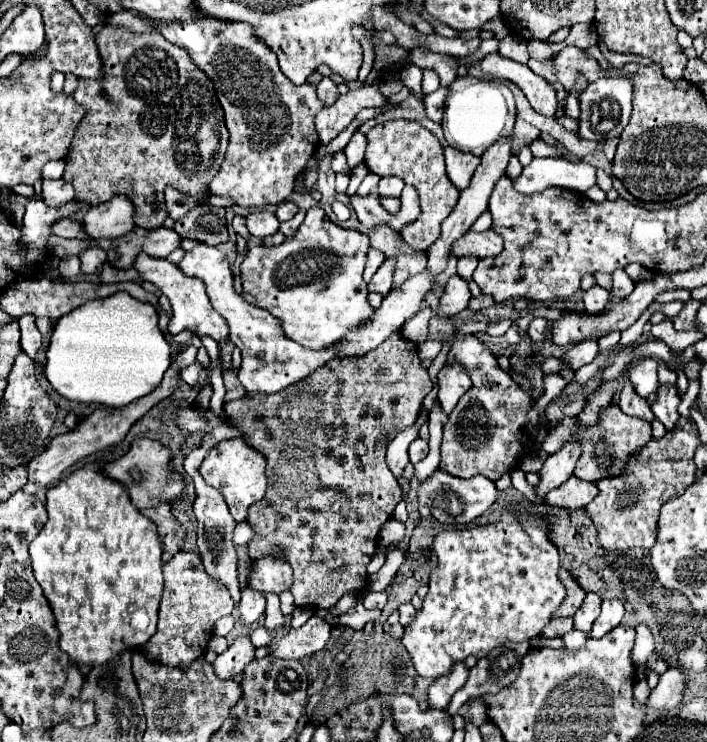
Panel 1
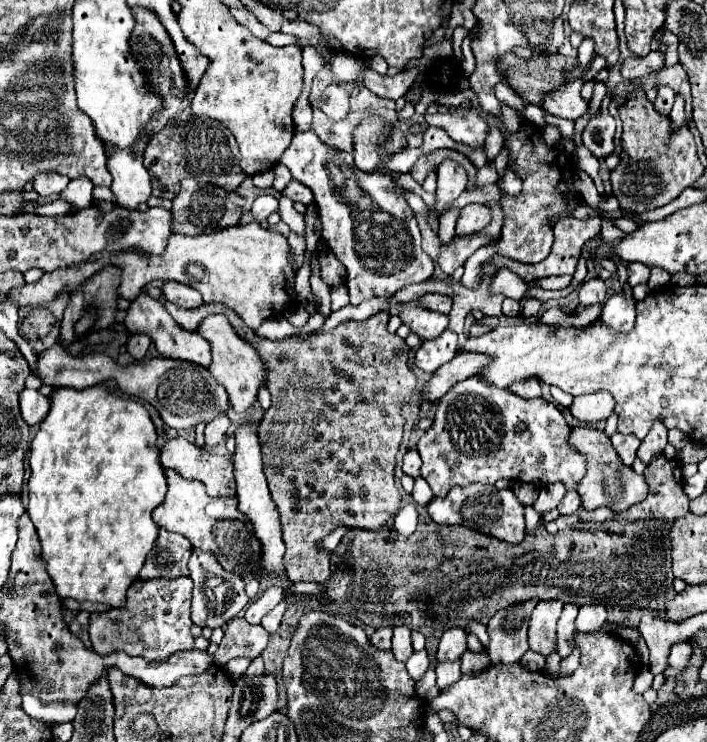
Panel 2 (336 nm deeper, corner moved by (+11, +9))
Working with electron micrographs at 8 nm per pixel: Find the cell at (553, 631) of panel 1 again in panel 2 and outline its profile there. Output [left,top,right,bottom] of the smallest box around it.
[519,649,545,671]

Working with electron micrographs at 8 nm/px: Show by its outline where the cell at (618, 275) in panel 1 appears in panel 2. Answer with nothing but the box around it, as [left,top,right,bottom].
[627,263,649,287]

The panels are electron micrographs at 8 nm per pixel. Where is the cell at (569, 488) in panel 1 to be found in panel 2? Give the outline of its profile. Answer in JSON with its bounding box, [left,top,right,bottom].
[557,491,581,515]

